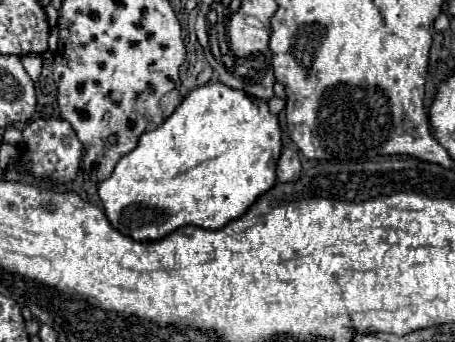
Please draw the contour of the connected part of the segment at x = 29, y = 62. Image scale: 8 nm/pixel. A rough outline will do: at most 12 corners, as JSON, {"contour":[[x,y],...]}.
{"contour":[[26,55],[21,62],[31,79],[38,82],[43,69],[39,55]]}

